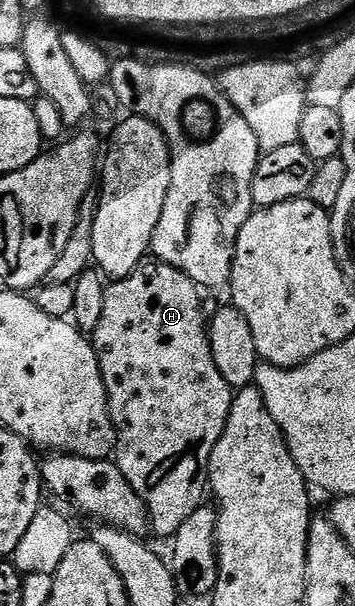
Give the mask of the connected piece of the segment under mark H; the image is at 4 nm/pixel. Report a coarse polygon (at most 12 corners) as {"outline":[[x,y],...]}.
{"outline":[[155,258],[91,333],[114,462],[171,538],[234,389],[201,289]]}

